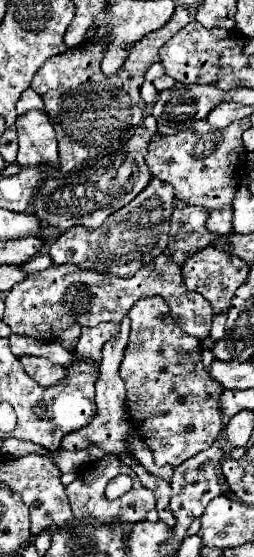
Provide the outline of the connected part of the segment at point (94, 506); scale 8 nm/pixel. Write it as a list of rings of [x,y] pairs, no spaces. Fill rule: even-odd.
[[[106,455],[101,460],[90,464],[84,470],[82,467],[75,480],[67,486],[67,496],[69,496],[69,504],[73,508],[73,516],[77,520],[95,518],[101,524],[115,524],[115,522],[135,524],[135,522],[145,520],[145,514],[155,508],[155,496],[153,496],[153,492],[147,490],[147,488],[143,488],[139,484],[139,478],[133,476],[133,470],[127,464],[123,464],[117,456],[113,455]],[[123,472],[133,478],[133,490],[127,492],[127,494],[123,494],[119,500],[107,500],[105,498],[105,486],[107,486],[107,482],[111,478],[123,474]]]

